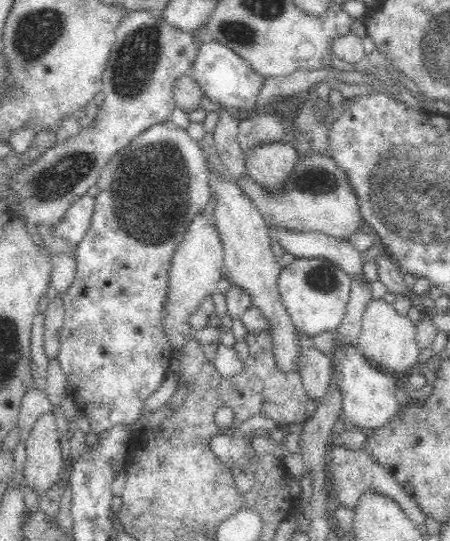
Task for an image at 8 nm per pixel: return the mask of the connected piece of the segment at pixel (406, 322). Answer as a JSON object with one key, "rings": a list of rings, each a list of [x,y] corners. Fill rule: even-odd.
{"rings":[[[372,298],[361,316],[357,345],[371,364],[388,374],[401,376],[409,373],[415,364],[420,362],[420,350],[415,343],[416,326],[407,316],[395,311],[393,305],[387,304],[382,298]]]}

